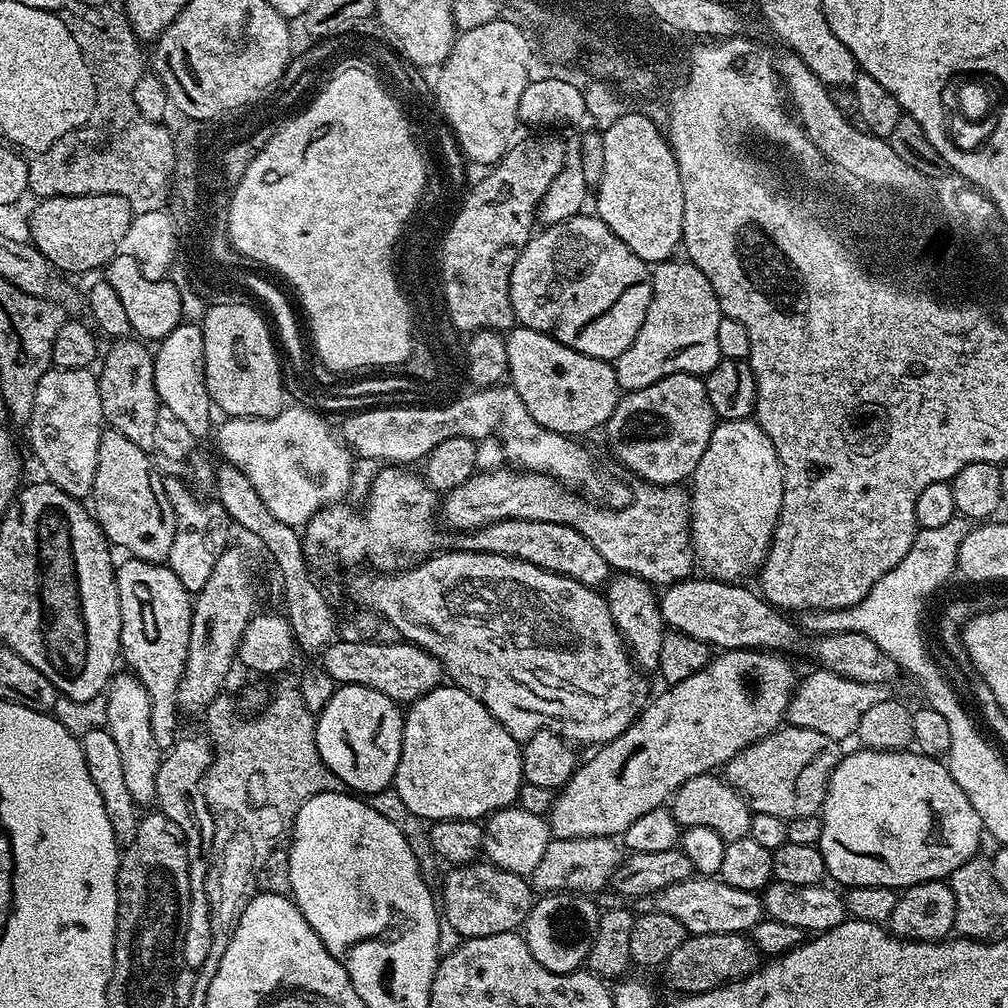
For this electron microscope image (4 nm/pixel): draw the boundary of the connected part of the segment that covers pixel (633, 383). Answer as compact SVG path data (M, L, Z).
M669 258L651 269L650 310L646 310L638 338L614 362L624 392L642 390L664 376L679 372L707 374L722 359L718 350L718 322L722 315L718 298L702 270L676 259Z

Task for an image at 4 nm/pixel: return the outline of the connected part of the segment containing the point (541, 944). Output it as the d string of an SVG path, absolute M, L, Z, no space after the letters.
M554 892L548 895L541 895L535 901L528 915L528 919L522 925L524 941L528 943L530 954L546 966L551 972L574 972L587 961L590 950L594 946L594 934L598 930L601 909L597 901L591 895L578 892Z

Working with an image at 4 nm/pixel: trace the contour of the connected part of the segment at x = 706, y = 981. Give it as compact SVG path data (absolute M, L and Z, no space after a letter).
M698 933L687 936L682 942L682 946L678 946L678 950L674 950L674 954L670 954L670 958L662 966L662 972L668 979L669 986L677 988L677 993L691 994L693 992L709 992L722 987L723 984L729 984L735 980L745 980L751 972L755 972L760 967L761 963L761 954L756 948L755 942L747 935L741 933Z

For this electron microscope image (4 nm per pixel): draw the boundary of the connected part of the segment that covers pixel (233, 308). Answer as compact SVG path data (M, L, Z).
M211 305L207 309L202 321L202 327L204 330L205 338L205 382L206 390L209 391L209 397L212 399L213 405L217 409L220 408L225 412L225 417L231 418L234 416L245 416L246 418L274 418L282 409L286 406L286 400L284 400L284 384L280 381L280 360L276 357L278 354L278 344L274 339L273 329L270 327L269 321L266 319L265 313L259 312L259 307L248 305Z

